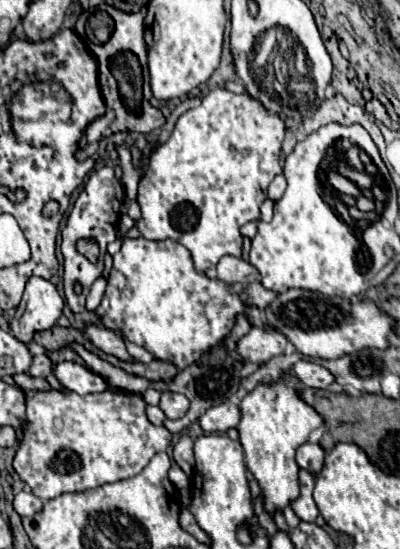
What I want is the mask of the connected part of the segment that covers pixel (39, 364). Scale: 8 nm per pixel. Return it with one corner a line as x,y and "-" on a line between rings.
32,344
32,348
38,348
38,350
32,350
34,352
34,364
30,368
30,374
44,378
48,374
48,370
52,370
52,360
46,356
46,350
40,344

